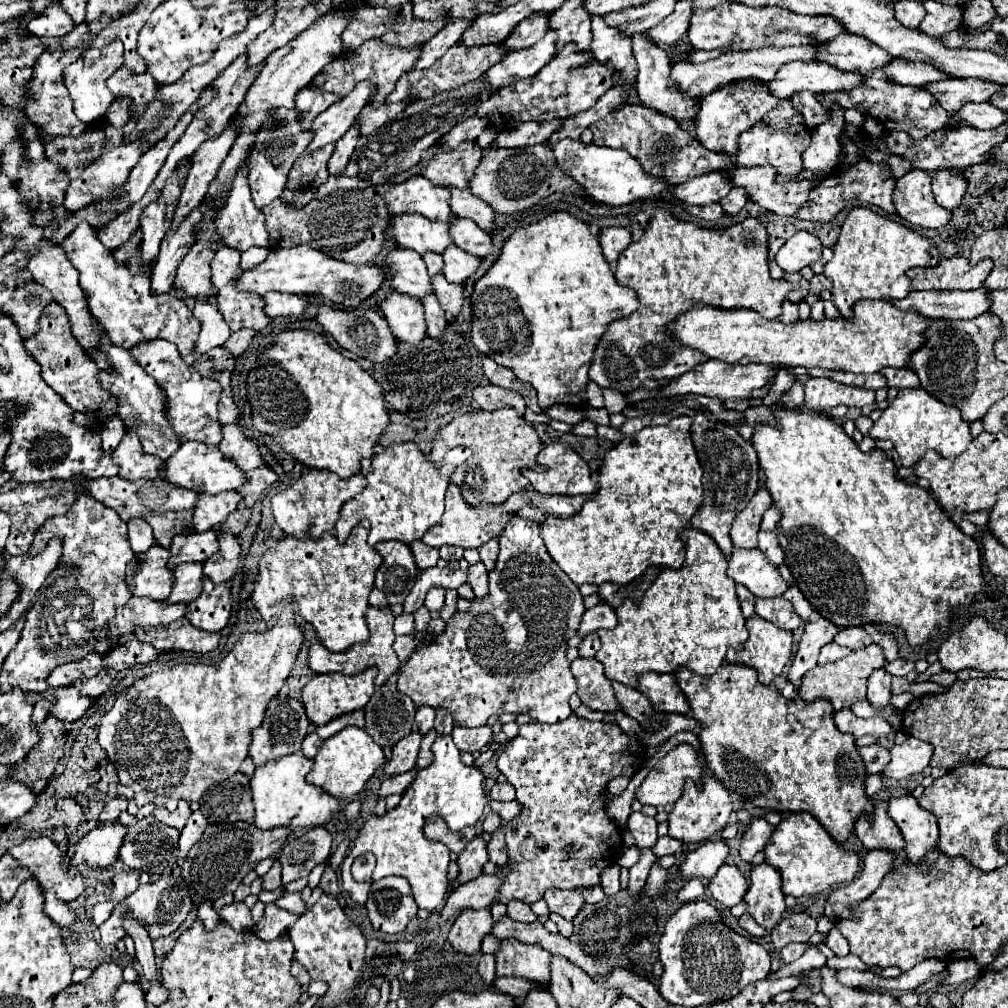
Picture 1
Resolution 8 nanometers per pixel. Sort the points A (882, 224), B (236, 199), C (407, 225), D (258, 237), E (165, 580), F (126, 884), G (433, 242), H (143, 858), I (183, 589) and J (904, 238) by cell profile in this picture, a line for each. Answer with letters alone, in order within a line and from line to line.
A J
B D
C G
E
F
H
I

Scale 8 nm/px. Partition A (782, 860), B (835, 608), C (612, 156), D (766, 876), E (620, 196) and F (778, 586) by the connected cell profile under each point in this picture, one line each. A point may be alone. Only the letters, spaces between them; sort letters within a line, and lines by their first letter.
A
B
C E
D
F

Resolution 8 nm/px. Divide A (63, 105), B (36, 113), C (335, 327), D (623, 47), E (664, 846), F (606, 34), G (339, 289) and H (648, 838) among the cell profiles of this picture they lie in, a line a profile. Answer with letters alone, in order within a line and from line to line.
A B
C
D F
E
G
H

